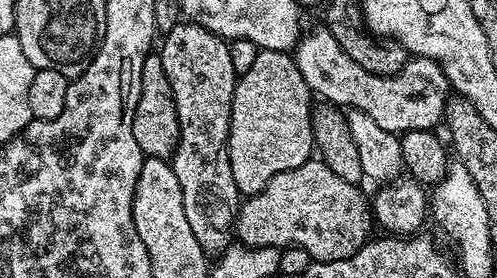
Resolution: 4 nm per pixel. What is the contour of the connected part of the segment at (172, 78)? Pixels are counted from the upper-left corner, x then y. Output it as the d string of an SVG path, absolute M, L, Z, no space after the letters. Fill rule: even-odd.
M180 22L177 24L173 27L173 30L169 30L167 35L162 37L161 44L162 41L163 49L158 49L157 55L161 58L161 62L165 66L165 74L171 83L173 102L177 106L177 122L179 123L179 141L169 163L171 169L177 174L177 182L181 182L181 198L185 202L185 218L189 218L189 227L193 229L193 235L197 238L197 242L201 242L204 252L208 254L220 254L232 243L235 231L235 216L239 213L241 203L241 193L237 190L237 186L233 182L233 170L229 166L229 154L227 153L231 107L233 106L233 94L235 93L235 82L237 79L237 73L233 70L233 58L229 58L229 43L217 34L203 29L201 25L190 22Z

